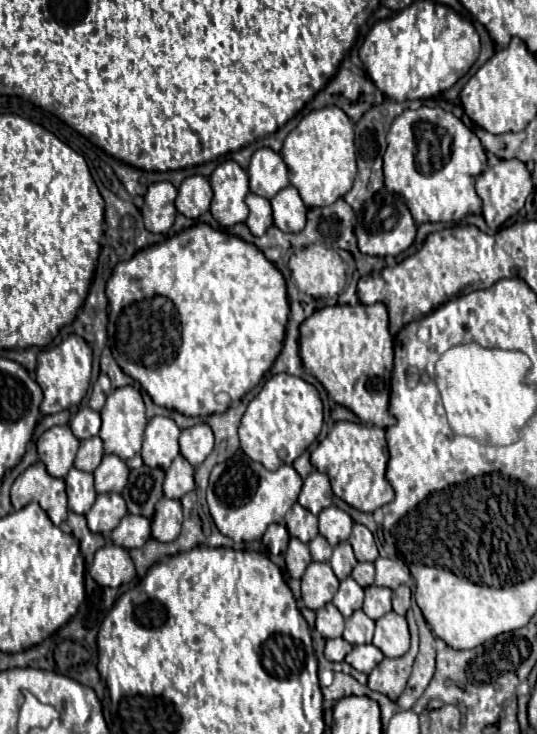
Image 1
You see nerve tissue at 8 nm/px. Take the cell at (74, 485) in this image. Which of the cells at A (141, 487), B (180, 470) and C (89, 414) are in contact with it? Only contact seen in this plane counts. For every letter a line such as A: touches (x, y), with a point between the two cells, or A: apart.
A: apart
B: apart
C: apart

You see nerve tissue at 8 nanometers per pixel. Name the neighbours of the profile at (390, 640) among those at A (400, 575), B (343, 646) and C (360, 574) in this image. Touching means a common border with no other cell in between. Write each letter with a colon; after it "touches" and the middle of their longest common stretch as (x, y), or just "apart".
A: apart
B: apart
C: apart

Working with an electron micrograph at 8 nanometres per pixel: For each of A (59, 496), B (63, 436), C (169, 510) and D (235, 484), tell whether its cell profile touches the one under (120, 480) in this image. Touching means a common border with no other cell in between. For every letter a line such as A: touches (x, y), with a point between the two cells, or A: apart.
A: apart
B: apart
C: apart
D: apart

